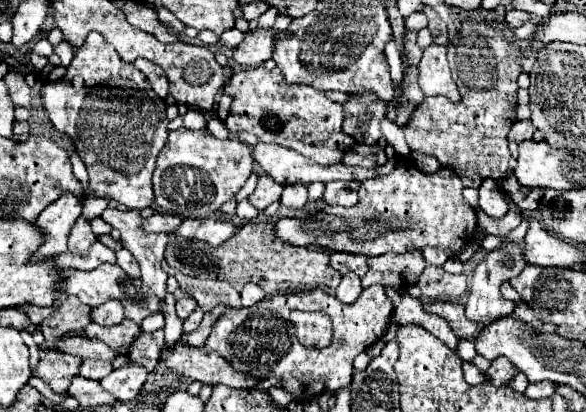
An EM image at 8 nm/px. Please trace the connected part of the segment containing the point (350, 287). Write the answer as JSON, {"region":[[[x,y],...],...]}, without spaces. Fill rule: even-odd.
{"region":[[[344,275],[340,285],[336,287],[336,297],[342,303],[354,303],[360,293],[362,293],[362,287],[360,287],[360,277],[358,275]]]}

